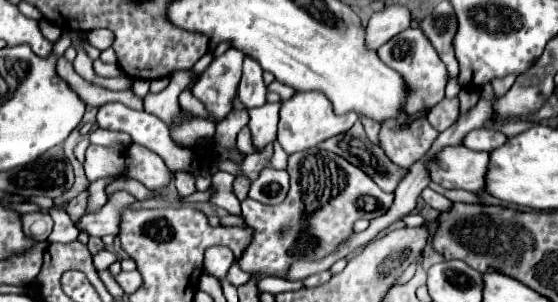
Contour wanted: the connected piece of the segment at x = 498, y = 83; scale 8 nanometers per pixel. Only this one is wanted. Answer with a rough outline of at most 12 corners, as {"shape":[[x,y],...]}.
{"shape":[[516,75],[492,79],[494,93],[504,95]]}

